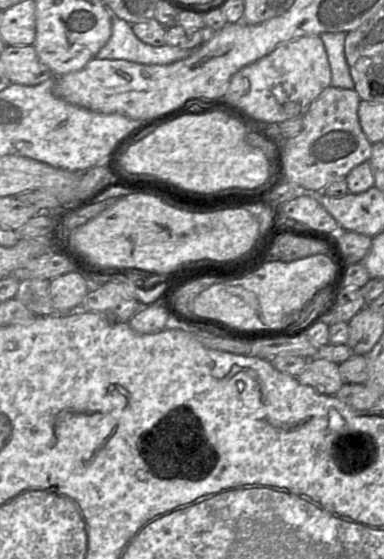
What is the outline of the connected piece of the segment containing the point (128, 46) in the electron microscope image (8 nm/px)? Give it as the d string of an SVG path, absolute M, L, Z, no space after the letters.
M112 17L112 32L96 58L126 60L145 65L166 65L191 56L196 48L180 49L164 45L154 47L141 42L133 33L131 24Z

